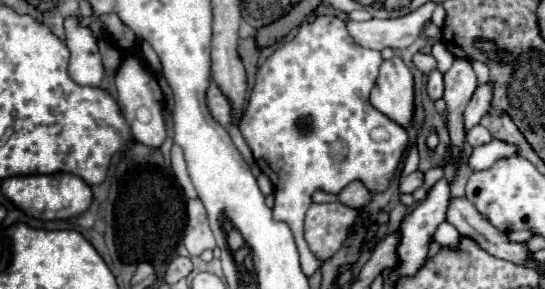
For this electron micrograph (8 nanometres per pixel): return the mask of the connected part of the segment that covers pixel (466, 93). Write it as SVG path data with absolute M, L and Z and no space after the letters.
M454 59L450 71L444 75L444 99L446 107L450 111L450 143L462 145L464 141L464 129L462 129L462 113L476 91L476 73L466 59Z

